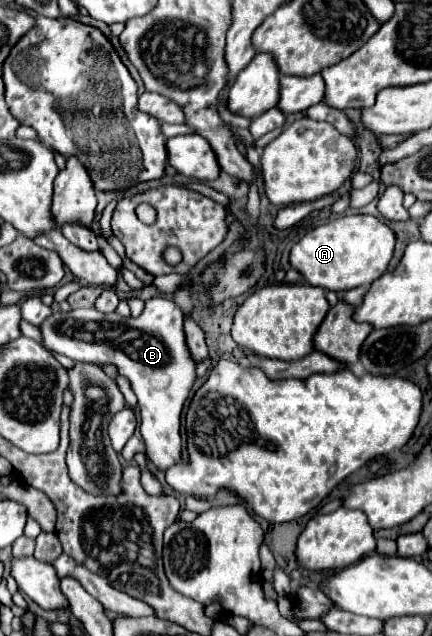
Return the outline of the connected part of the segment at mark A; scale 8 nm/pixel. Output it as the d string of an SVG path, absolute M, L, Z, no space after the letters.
M353 214L337 218L307 232L291 250L291 266L297 268L311 286L333 292L347 292L357 286L371 284L385 270L393 256L395 232L375 216Z

